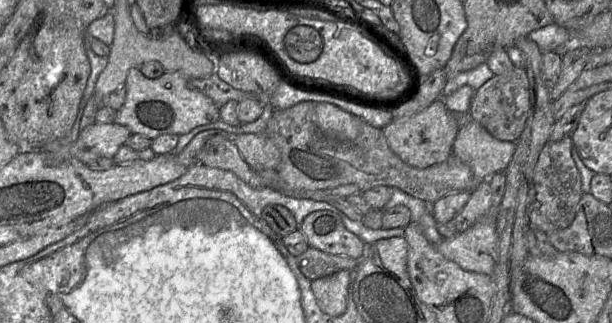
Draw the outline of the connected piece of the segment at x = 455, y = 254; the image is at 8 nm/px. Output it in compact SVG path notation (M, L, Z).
M505 172L494 173L487 182L491 189L491 206L488 213L464 232L452 238L442 239L438 245L434 246L445 258L455 262L463 270L490 276L498 259L496 223L505 193Z

